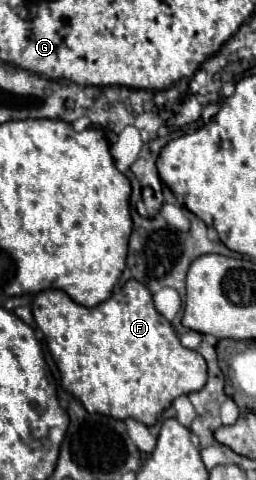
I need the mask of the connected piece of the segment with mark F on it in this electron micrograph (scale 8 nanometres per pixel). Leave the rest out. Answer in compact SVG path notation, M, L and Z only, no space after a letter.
M127 281L119 293L91 309L75 303L59 289L37 293L31 309L35 323L43 331L49 351L61 371L63 389L73 393L89 413L111 415L113 419L121 421L131 417L143 425L155 425L157 415L161 415L179 395L201 391L207 383L205 359L197 351L179 343L171 323L157 313L149 289L139 281Z

